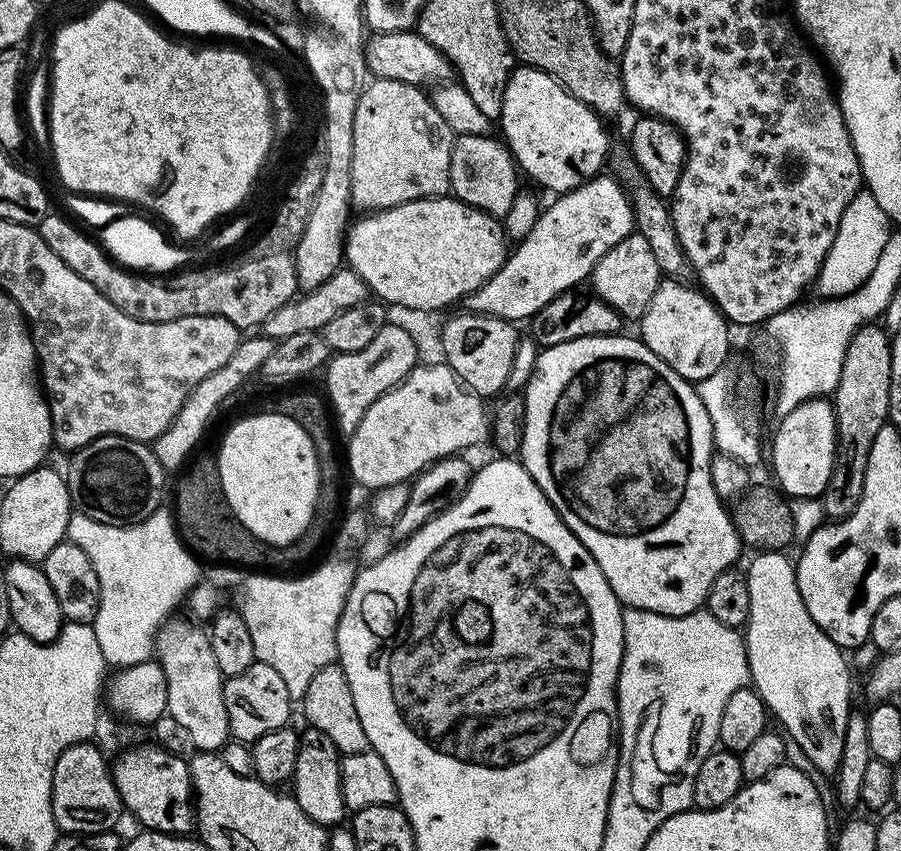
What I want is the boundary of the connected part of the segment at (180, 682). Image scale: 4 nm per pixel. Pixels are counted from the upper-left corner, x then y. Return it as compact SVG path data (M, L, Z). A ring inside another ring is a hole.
M182 620L169 621L156 635L155 657L163 666L167 680L167 713L186 732L197 751L219 751L229 741L229 719L224 698L225 677L215 661L207 631L197 623Z

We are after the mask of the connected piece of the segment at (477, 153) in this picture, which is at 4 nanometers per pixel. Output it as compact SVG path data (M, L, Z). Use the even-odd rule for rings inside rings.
M487 135L455 137L450 154L450 192L455 199L472 208L503 218L514 204L518 193L518 168L512 159L512 153L497 144Z

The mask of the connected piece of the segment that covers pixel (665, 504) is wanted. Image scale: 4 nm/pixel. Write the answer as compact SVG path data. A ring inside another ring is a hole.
M624 335L574 338L574 342L562 342L558 346L550 346L541 351L536 359L534 374L522 390L526 422L518 459L530 474L530 478L534 478L542 494L546 494L562 522L566 522L566 526L576 535L578 542L582 542L582 546L590 550L594 562L598 562L606 582L610 582L610 590L614 590L621 605L657 612L663 616L685 616L691 612L699 612L705 607L710 586L714 586L714 578L718 578L718 574L735 565L732 563L740 556L742 541L736 533L736 525L732 523L725 501L718 498L714 482L710 482L714 445L710 414L706 414L702 398L689 381L683 380L674 369L666 366L666 362L658 358L654 350L646 347L643 340L635 335Z

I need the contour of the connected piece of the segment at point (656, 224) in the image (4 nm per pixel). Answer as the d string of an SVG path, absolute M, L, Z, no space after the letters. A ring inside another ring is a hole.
M613 143L606 164L611 175L615 176L621 185L627 189L628 200L632 204L635 231L642 238L646 238L646 242L650 242L650 251L654 253L654 262L658 262L661 277L681 282L691 281L694 273L682 246L678 242L678 234L674 234L674 222L669 205L666 203L665 197L658 195L653 188L645 186L644 175L638 162L632 157L631 147L627 143Z

